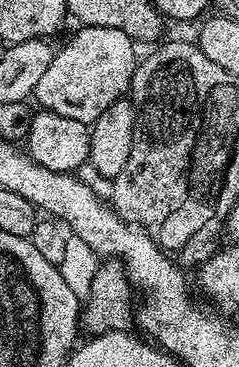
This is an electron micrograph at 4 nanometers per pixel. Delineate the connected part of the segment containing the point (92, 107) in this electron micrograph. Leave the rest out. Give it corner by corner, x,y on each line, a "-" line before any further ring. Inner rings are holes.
84,25
76,30
68,39
67,46
56,52
45,75
37,83
33,97
55,117
95,123
122,93
124,96
130,90
131,76
135,74
137,64
137,45
129,35
125,35
125,31
113,27

